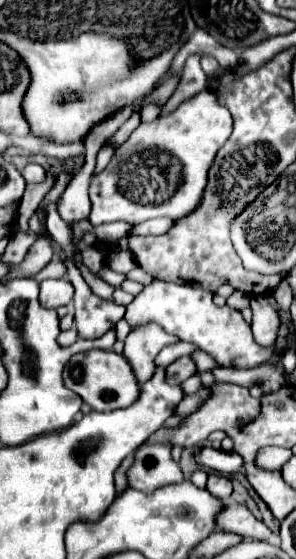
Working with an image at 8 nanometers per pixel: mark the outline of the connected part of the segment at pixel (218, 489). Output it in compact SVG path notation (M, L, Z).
M211 472L209 478L207 478L207 490L213 496L221 498L221 500L229 500L229 496L231 496L231 478Z

